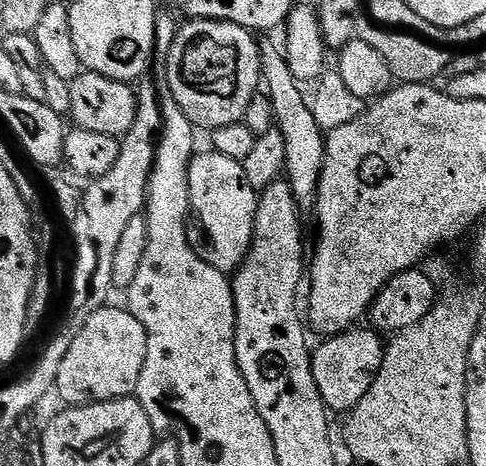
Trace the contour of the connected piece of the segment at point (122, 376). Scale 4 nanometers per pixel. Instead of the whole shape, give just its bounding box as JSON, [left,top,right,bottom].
[54,304,147,407]

